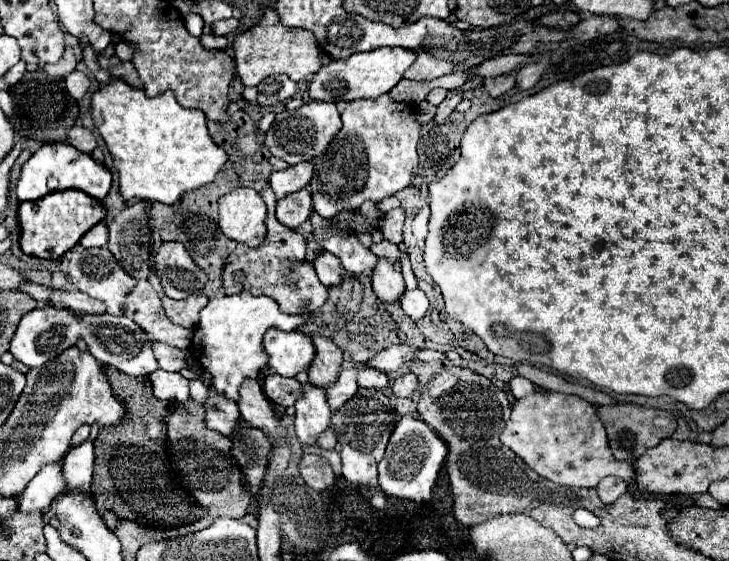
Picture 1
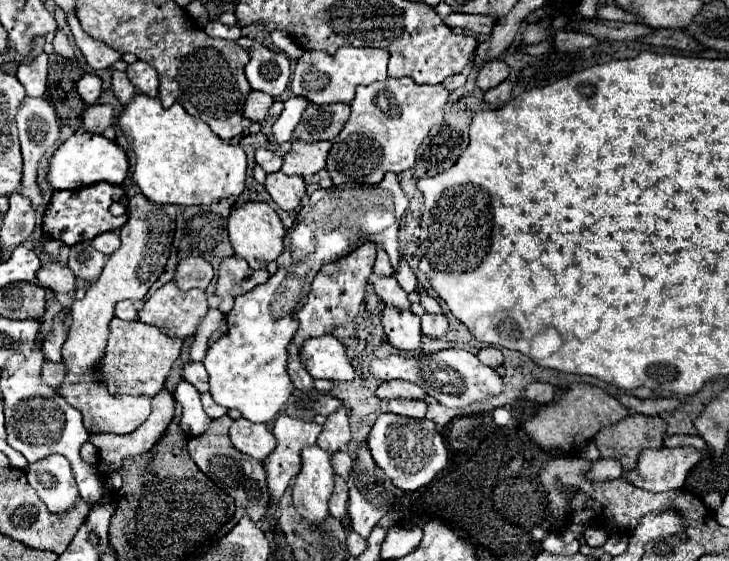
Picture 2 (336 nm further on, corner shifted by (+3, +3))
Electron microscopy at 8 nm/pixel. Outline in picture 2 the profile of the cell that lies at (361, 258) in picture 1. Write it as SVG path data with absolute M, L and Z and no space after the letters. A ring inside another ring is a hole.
M394 276L388 278L380 278L380 280L372 280L372 286L376 290L376 294L388 304L388 306L396 306L400 310L410 310L410 300L408 294L404 294L404 290L400 290L398 282Z

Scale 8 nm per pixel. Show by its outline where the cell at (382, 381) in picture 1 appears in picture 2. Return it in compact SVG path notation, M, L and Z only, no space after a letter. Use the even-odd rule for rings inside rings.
M388 380L382 382L376 390L376 396L380 400L392 400L392 398L402 398L402 400L424 400L428 394L416 384L410 384L406 380Z

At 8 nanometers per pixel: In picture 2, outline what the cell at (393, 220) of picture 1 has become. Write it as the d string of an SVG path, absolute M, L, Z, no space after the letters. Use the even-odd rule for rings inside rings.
M400 260L400 270L398 270L396 280L398 280L398 284L400 284L400 288L402 288L404 292L410 294L410 292L416 290L416 276L414 276L414 272L410 270L410 266L408 266L406 260Z

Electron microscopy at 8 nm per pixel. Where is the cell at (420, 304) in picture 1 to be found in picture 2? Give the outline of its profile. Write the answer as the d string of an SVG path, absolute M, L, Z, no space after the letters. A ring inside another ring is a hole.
M424 314L422 316L422 334L430 336L430 338L444 338L448 332L448 320L446 316L432 316L432 314Z

